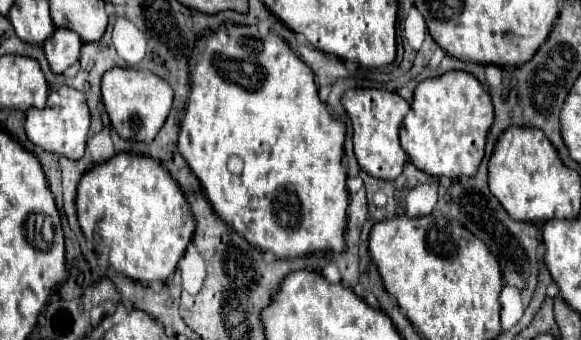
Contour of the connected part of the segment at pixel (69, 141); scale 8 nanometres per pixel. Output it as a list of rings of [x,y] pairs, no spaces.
[[[59,86],[57,90],[51,90],[45,108],[27,110],[25,132],[27,132],[27,138],[35,146],[39,146],[39,148],[43,148],[43,150],[47,150],[51,154],[65,156],[69,160],[81,160],[83,154],[85,154],[85,142],[87,142],[89,124],[91,124],[91,116],[89,116],[85,96],[79,94],[79,90],[75,90],[75,88]]]

